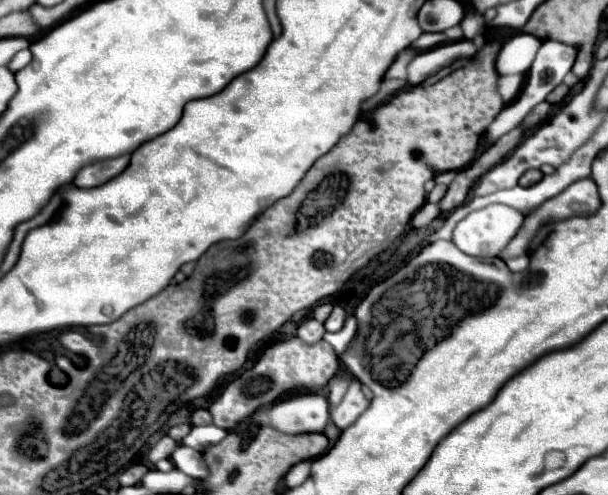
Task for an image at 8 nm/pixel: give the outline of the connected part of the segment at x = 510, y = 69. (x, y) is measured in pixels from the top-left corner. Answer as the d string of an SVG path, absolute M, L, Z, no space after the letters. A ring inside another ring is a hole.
M517 33L509 41L503 43L499 57L497 57L497 71L499 75L511 73L527 73L537 49L541 47L541 39L529 33Z

